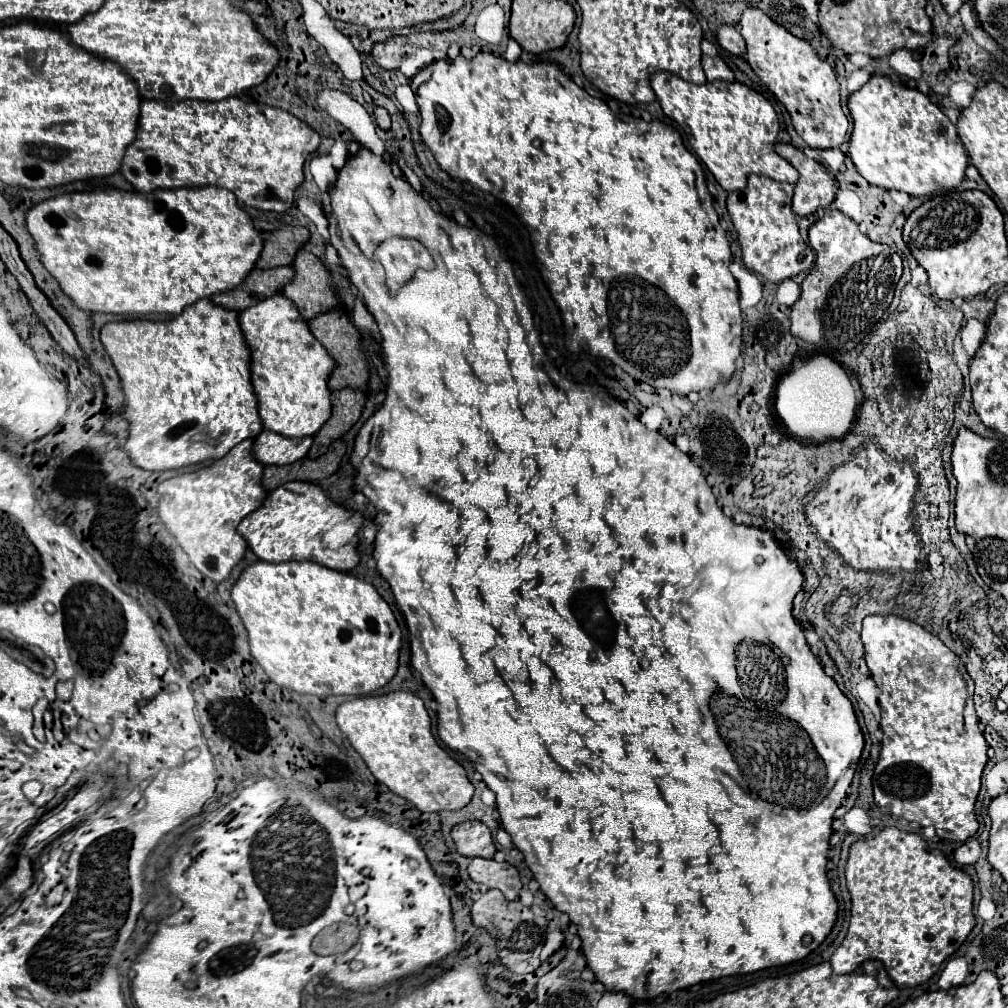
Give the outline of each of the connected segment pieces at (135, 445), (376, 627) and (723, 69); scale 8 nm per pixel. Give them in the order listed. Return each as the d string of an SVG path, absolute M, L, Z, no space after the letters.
M209 298L197 300L195 304L187 306L179 316L165 320L165 322L151 322L151 320L123 320L123 322L109 322L107 326L103 326L101 330L101 342L105 346L105 352L109 354L109 358L113 360L113 366L121 378L121 386L123 386L123 408L121 408L121 416L129 422L129 438L123 446L123 450L129 454L131 462L143 470L177 470L181 466L189 466L195 462L203 462L203 460L215 460L221 458L223 454L227 454L235 444L239 444L245 438L253 438L255 434L259 434L261 420L257 414L257 398L253 394L253 386L251 386L251 372L249 372L249 350L247 344L243 342L243 334L237 322L237 314L231 310L223 310L219 306L215 306Z
M257 560L253 562L251 566L247 566L239 580L233 584L231 588L231 598L237 606L237 612L249 632L249 646L251 646L251 656L255 658L255 662L269 674L269 678L283 686L283 688L289 688L293 692L301 692L301 694L315 694L319 698L325 698L325 696L367 696L379 688L383 688L397 672L397 658L399 658L399 648L401 648L401 632L399 632L399 624L395 620L395 614L391 610L391 606L379 596L379 592L373 588L373 584L367 584L347 572L337 572L337 570L331 570L331 568L323 568L321 564L315 564L315 562L279 562L279 564L273 564L273 562L263 562L263 560Z
M703 56L703 70L707 74L707 82L715 82L715 80L735 82L735 76L733 76L731 68L719 56Z

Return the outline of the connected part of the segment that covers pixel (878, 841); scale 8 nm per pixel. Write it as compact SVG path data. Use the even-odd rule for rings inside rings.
M887 826L871 838L857 840L849 850L845 880L851 894L851 922L845 940L831 956L833 974L849 974L865 960L879 960L895 984L923 984L939 970L939 964L963 944L975 926L973 882L969 874L953 868L943 854L929 852L927 842L915 832Z

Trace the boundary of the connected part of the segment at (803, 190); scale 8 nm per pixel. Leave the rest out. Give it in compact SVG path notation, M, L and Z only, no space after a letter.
M777 142L775 150L799 172L793 194L793 212L799 216L809 216L823 206L829 206L837 192L837 182L833 174L819 162L807 158L803 150Z

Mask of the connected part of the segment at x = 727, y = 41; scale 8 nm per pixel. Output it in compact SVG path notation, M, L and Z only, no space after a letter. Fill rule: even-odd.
M721 26L717 30L717 40L719 40L721 48L725 48L727 52L731 52L735 56L745 56L745 52L747 52L745 40L735 26Z

